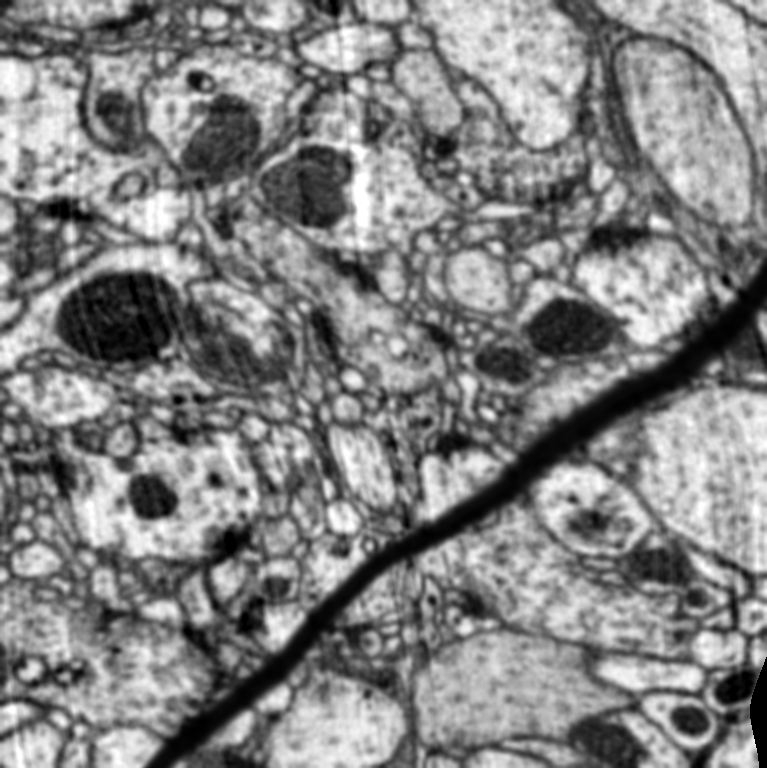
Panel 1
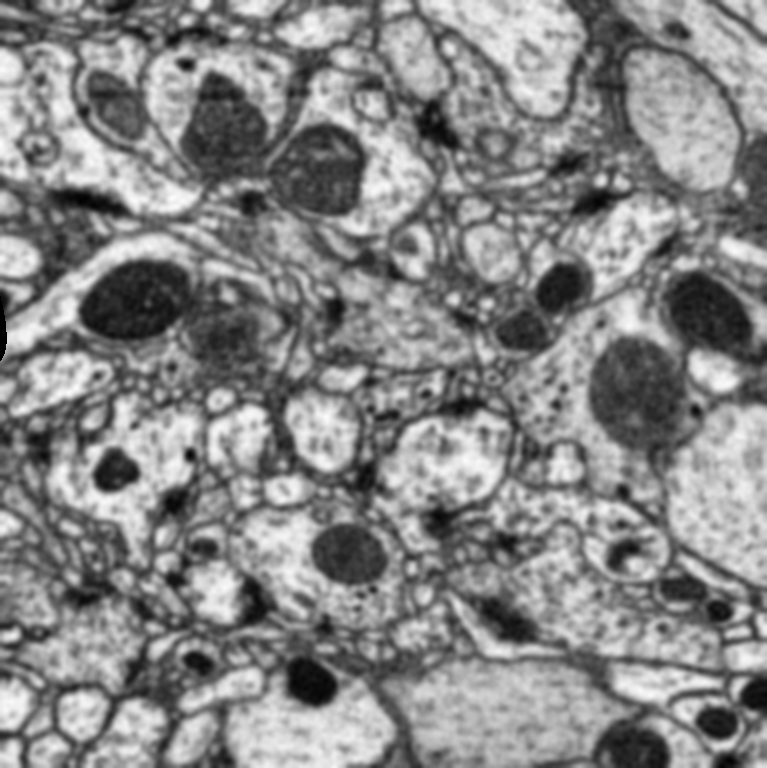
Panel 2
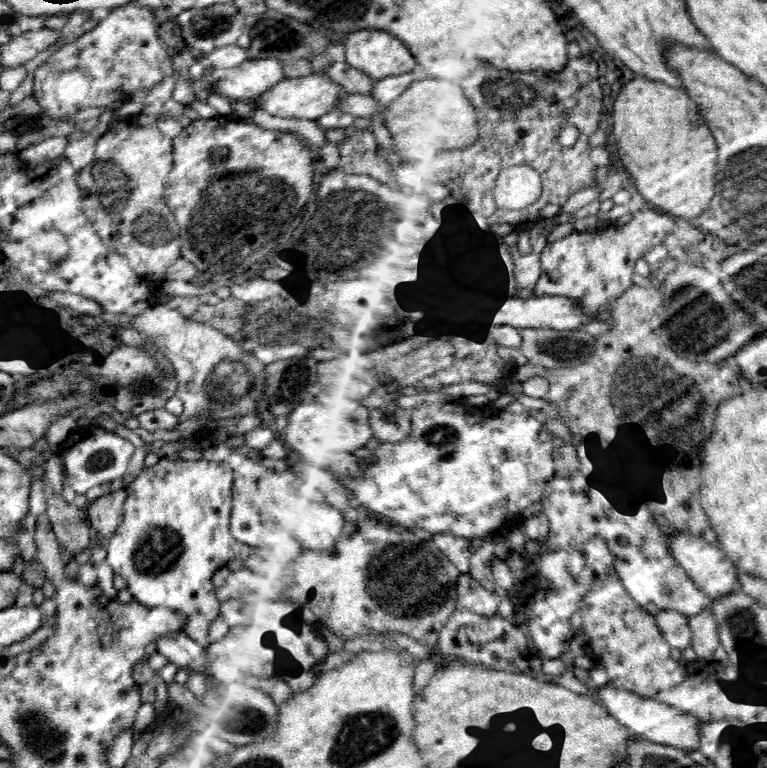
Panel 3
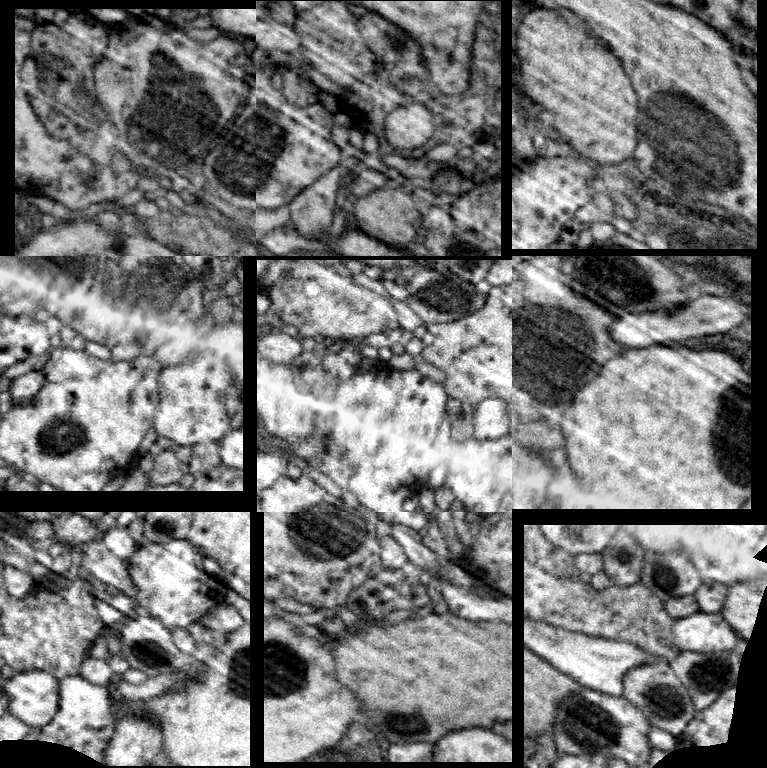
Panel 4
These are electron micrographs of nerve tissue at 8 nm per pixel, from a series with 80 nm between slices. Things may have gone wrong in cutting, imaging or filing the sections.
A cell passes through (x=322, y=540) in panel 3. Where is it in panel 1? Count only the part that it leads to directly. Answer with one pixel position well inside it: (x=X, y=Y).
(x=342, y=517)

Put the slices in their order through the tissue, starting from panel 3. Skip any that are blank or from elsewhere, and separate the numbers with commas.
3, 4, 2, 1

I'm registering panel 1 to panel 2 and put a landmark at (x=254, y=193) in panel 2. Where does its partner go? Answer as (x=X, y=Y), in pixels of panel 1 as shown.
(x=238, y=206)

